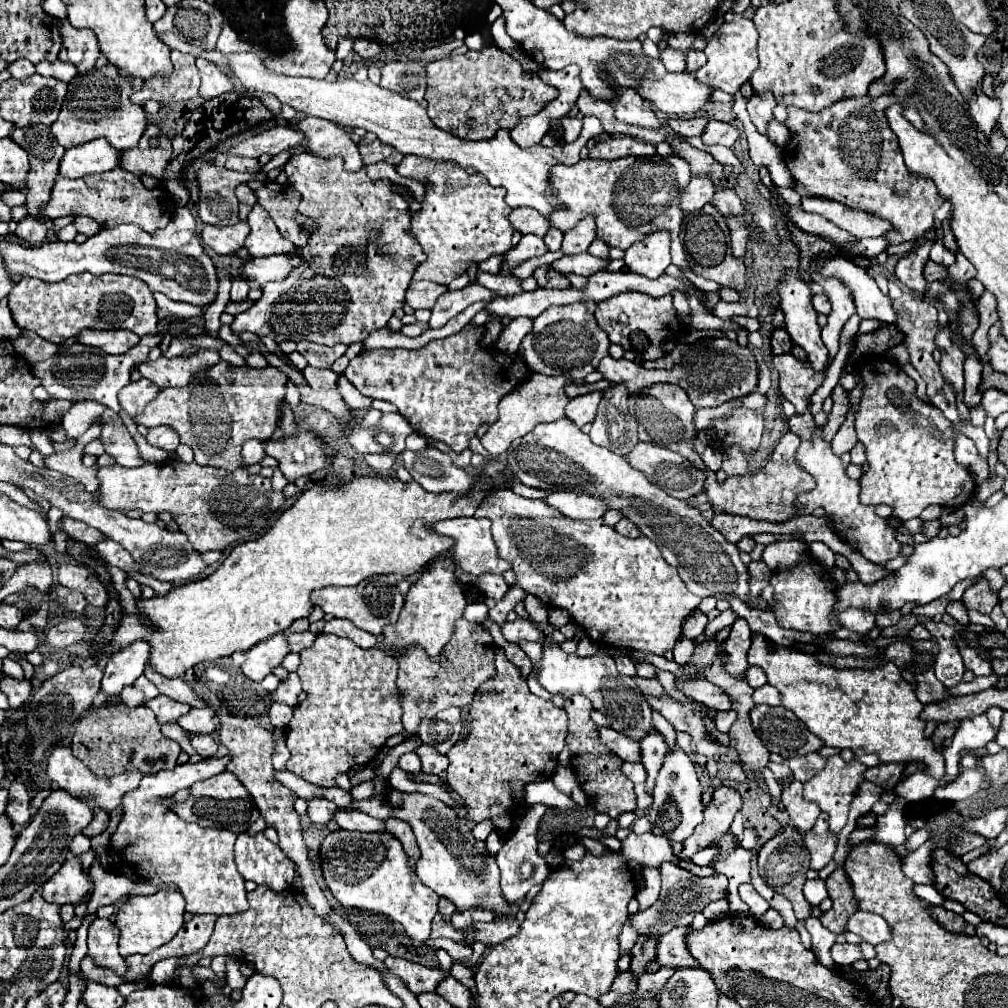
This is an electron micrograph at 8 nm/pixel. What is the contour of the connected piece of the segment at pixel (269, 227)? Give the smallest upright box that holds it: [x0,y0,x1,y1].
[245,204,295,258]

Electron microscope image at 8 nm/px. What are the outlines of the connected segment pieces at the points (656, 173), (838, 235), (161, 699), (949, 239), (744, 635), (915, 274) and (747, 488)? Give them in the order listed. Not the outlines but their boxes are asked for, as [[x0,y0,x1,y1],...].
[[547,156,720,292],[783,208,855,242],[147,696,191,724],[942,218,958,253],[721,618,751,676],[895,240,933,294],[701,432,815,522]]

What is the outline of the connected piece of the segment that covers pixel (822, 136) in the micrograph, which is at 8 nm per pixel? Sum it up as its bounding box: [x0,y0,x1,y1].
[783,94,943,244]

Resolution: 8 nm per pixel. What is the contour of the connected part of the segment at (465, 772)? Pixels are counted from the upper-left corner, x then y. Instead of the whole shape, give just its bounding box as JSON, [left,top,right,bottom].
[445,648,567,836]

